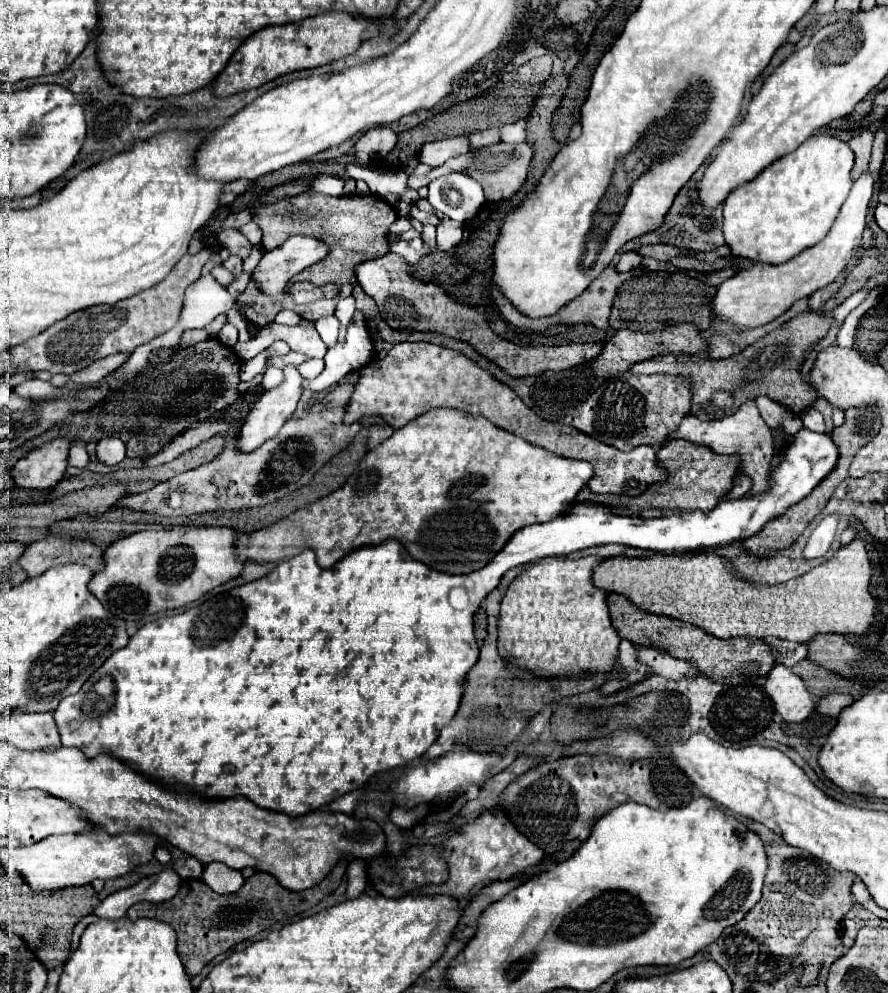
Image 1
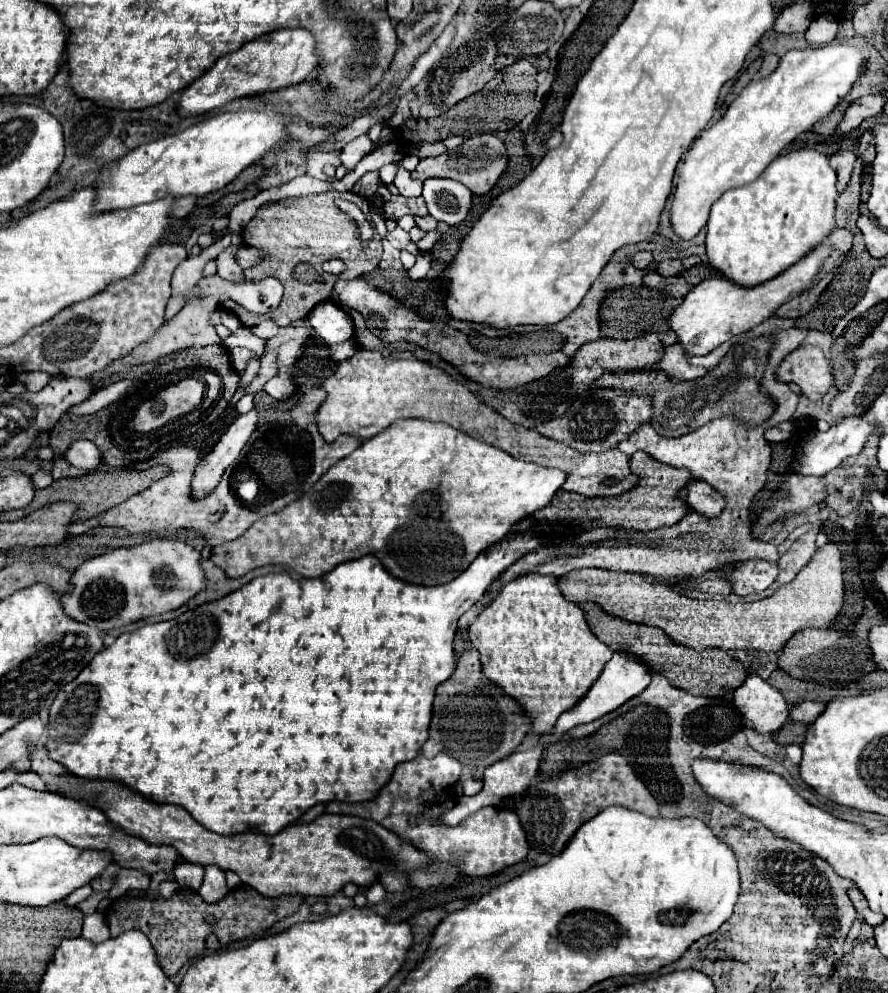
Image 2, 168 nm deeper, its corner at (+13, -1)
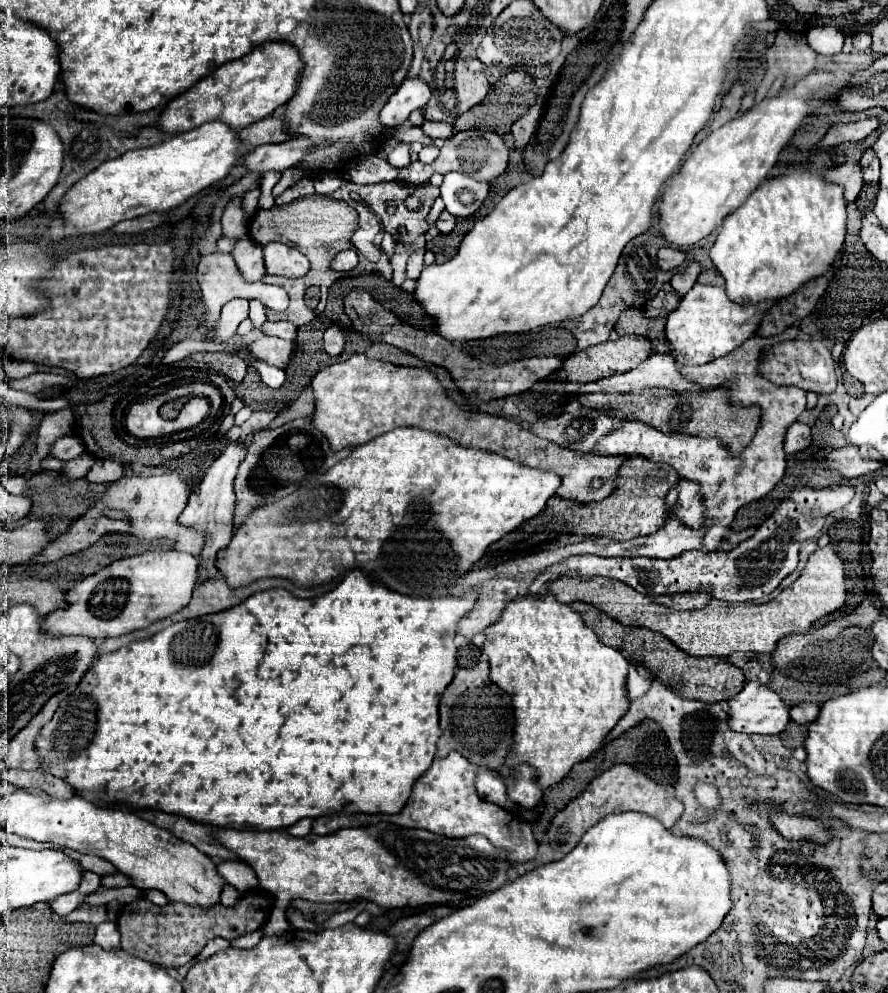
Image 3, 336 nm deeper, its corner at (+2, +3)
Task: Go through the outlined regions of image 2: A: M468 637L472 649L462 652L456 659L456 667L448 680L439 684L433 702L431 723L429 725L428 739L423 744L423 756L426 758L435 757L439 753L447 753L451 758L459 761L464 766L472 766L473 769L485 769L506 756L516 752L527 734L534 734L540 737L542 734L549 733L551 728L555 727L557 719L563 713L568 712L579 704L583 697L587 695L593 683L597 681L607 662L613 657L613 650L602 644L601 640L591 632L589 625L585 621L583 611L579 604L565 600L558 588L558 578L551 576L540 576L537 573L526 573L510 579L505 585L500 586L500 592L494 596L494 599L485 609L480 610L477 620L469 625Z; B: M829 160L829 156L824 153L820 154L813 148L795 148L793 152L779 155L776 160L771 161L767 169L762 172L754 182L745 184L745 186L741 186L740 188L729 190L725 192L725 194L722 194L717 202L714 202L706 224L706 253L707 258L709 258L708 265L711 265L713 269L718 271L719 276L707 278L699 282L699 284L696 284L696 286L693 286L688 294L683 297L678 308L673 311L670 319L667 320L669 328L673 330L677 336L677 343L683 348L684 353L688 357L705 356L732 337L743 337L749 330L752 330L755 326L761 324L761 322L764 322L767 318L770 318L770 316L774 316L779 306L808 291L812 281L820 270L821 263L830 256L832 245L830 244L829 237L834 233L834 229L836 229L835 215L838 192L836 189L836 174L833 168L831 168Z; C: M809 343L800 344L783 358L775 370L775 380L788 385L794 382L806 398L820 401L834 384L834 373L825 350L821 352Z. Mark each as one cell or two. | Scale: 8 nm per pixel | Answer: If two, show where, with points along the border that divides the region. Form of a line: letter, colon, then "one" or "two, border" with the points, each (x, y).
A: two, border (472, 649), (478, 653), (481, 671), (520, 705), (530, 722), (528, 732)
B: two, border (828, 238), (776, 276), (752, 287), (742, 286), (728, 278), (719, 276)
C: one

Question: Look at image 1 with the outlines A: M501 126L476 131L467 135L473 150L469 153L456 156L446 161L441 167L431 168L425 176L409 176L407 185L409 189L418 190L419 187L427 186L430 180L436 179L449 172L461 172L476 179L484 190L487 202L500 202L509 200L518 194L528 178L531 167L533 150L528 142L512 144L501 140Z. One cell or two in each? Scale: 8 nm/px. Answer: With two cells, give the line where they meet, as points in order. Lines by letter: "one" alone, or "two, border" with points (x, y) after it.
A: two, border (500, 141), (486, 145), (473, 148)

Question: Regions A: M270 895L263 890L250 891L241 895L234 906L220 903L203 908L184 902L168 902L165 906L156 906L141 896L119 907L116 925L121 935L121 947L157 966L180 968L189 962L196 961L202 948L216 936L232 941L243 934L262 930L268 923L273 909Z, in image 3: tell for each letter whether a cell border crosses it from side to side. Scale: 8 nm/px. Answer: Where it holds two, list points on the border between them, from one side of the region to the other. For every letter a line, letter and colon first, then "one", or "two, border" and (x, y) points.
A: one

